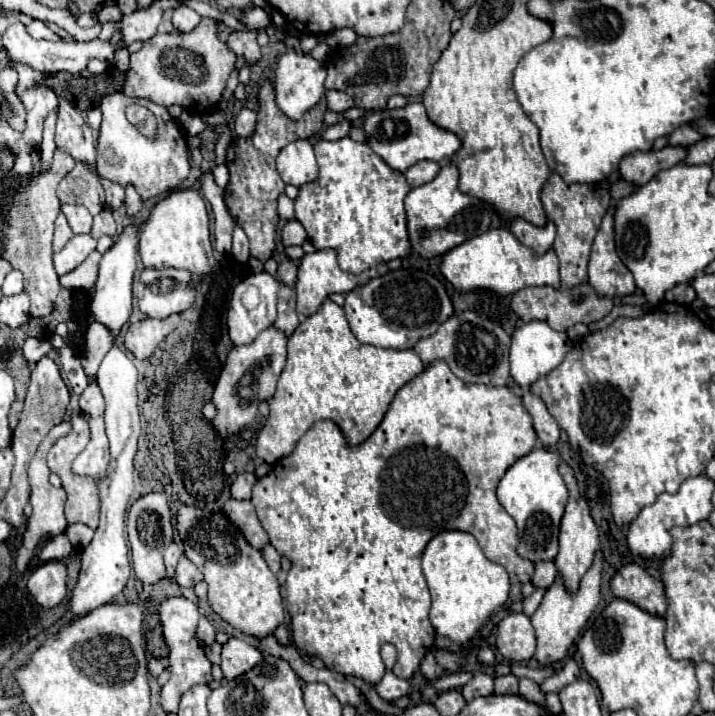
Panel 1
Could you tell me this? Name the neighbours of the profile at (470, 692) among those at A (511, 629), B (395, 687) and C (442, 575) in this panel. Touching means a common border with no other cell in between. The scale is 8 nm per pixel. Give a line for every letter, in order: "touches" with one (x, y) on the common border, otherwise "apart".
A: apart
B: apart
C: apart

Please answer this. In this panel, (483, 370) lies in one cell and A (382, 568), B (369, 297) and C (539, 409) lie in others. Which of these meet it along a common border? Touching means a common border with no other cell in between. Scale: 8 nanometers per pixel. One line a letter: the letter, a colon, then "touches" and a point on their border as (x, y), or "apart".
A: touches (464, 380)
B: touches (435, 332)
C: apart

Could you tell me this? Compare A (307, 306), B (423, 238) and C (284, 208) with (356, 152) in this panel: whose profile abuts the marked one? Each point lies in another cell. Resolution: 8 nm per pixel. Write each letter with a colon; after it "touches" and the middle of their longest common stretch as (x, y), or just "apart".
A: touches (338, 263)
B: touches (406, 221)
C: touches (293, 210)

